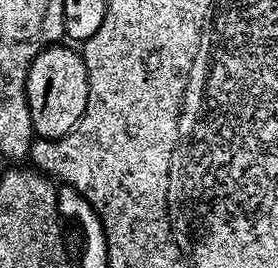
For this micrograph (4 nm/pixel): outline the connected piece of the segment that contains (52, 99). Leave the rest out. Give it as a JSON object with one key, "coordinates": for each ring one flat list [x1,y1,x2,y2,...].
{"coordinates":[[66,43,48,46,32,63,26,80,26,98,32,115,35,138,59,141,78,126,88,103,88,71,77,48]]}

